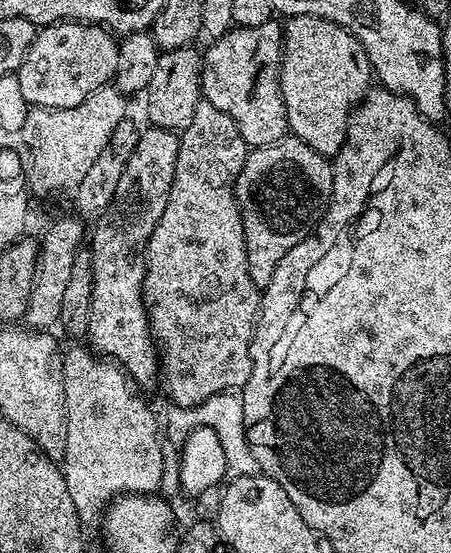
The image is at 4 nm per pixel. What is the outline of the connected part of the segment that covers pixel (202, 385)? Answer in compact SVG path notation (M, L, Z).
M200 102L197 110L193 110L193 118L182 129L179 136L179 149L177 150L177 166L173 174L173 186L169 190L169 198L165 206L165 214L157 222L153 234L147 243L147 272L143 275L143 303L147 306L147 318L151 322L151 335L155 337L156 345L161 353L161 388L168 396L172 405L181 407L197 407L214 395L222 392L234 392L242 390L249 378L250 342L255 335L255 326L259 319L261 290L249 278L247 273L247 247L245 246L245 234L243 233L243 223L239 213L239 204L235 200L235 179L239 176L239 171L245 166L249 145L245 138L241 138L241 130L237 130L237 122L229 118L229 114L217 110L217 106L206 102Z

